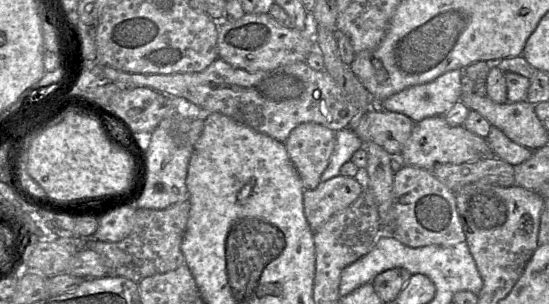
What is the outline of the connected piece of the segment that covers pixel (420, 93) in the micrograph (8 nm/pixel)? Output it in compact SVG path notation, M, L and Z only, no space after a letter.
M463 70L448 71L432 82L406 88L385 99L380 108L402 113L414 123L428 117L445 116L461 100Z

